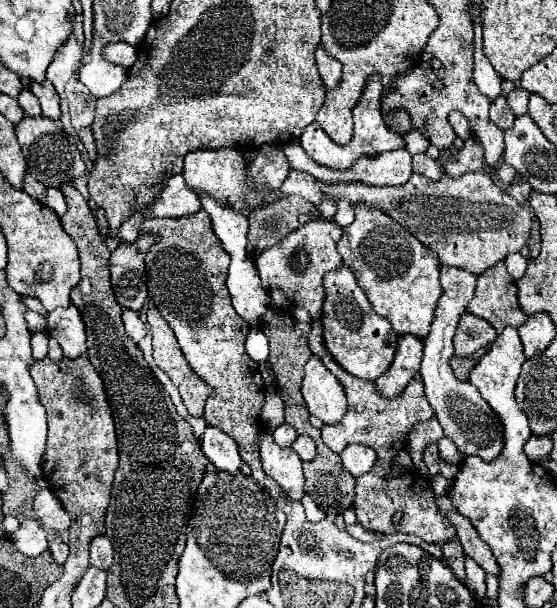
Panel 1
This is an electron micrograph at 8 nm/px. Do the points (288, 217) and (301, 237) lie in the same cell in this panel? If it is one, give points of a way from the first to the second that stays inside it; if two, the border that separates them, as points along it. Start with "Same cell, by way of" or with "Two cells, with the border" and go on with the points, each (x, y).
Two cells, with the border (255, 261), (264, 250), (271, 248), (290, 232), (306, 224), (306, 222), (319, 218), (333, 221)

